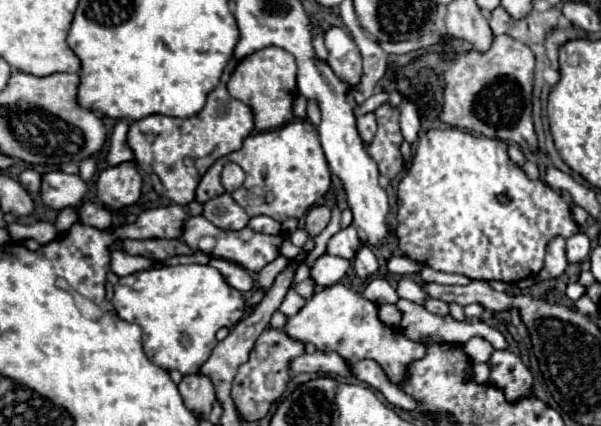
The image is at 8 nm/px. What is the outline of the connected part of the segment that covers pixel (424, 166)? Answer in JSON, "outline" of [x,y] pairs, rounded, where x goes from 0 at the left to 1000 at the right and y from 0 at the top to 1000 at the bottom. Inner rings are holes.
{"outline":[[[739,300],[739,305],[712,305],[699,329],[696,329],[696,347],[692,362],[686,371],[686,390],[676,404],[676,413],[669,418],[666,437],[662,437],[662,563],[666,563],[666,592],[676,596],[679,606],[692,610],[702,624],[715,624],[722,634],[732,638],[745,638],[745,643],[772,643],[782,657],[832,657],[832,662],[862,662],[869,653],[879,648],[892,648],[902,624],[905,624],[905,601],[908,601],[908,573],[918,554],[935,554],[935,559],[948,559],[955,549],[965,545],[962,526],[952,512],[952,493],[948,484],[935,469],[935,460],[928,451],[922,451],[915,437],[908,437],[899,423],[882,423],[865,390],[859,390],[842,357],[845,338],[839,329],[829,324],[809,324],[809,319],[789,319],[775,305],[765,300]]]}

